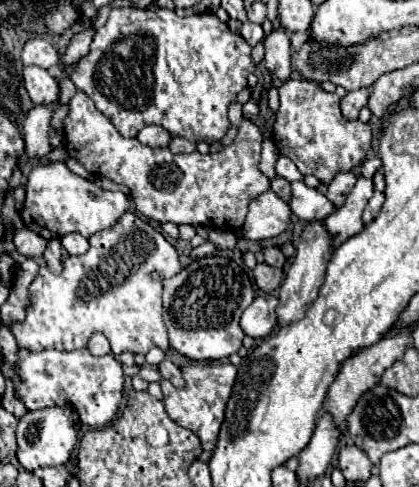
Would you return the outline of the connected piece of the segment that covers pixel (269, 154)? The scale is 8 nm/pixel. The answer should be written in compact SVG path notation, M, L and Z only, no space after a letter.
M264 139L264 143L262 143L262 161L260 161L260 169L262 169L262 173L264 173L266 177L270 177L270 179L276 177L274 165L276 165L278 157L280 157L280 155L278 155L276 145L274 145L270 139Z

